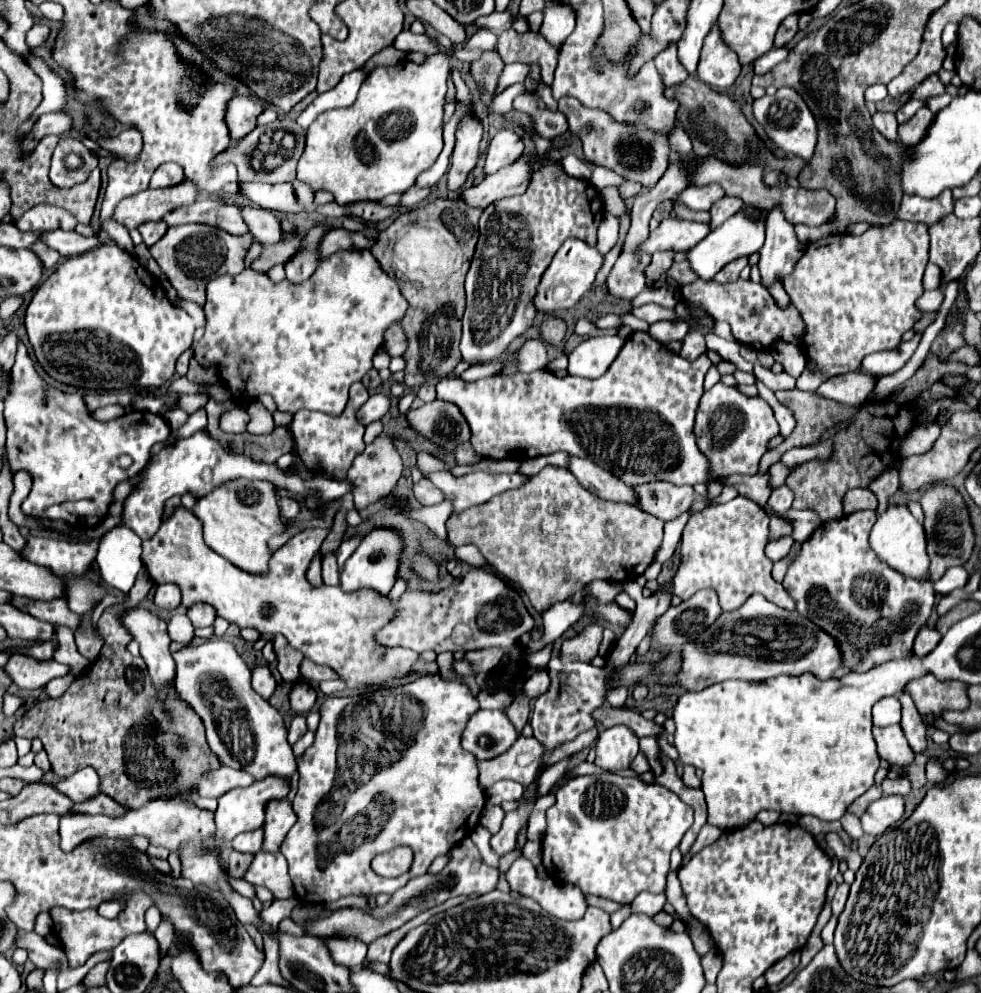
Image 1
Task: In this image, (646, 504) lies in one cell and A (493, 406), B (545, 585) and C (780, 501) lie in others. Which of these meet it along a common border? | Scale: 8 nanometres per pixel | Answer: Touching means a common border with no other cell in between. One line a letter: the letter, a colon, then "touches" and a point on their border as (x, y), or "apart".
A: touches (663, 481)
B: touches (650, 514)
C: apart

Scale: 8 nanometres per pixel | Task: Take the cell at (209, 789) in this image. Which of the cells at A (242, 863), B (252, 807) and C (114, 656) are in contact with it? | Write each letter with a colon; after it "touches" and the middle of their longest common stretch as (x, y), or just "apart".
A: apart
B: touches (236, 787)
C: touches (204, 772)

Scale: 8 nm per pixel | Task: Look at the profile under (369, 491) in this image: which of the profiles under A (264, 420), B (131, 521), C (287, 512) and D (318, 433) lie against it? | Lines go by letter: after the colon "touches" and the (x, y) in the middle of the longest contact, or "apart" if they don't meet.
A: apart
B: touches (351, 482)
C: apart
D: touches (353, 460)

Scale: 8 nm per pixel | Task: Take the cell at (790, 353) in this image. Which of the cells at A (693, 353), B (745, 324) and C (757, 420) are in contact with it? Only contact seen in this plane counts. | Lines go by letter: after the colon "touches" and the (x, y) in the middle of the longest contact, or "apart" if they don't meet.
A: apart
B: touches (786, 342)
C: apart

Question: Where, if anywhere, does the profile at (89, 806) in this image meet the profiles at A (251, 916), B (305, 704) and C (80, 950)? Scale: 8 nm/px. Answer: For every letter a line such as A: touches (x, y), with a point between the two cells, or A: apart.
A: touches (99, 814)
B: apart
C: apart

